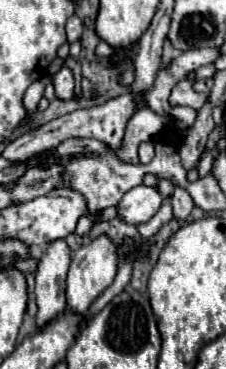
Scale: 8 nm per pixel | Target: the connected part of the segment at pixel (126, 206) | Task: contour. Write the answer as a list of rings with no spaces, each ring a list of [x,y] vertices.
[[[137,186],[135,190],[129,190],[119,206],[117,206],[117,218],[131,226],[139,226],[143,222],[149,222],[149,218],[155,216],[155,212],[161,206],[161,194],[157,188],[149,186]]]

